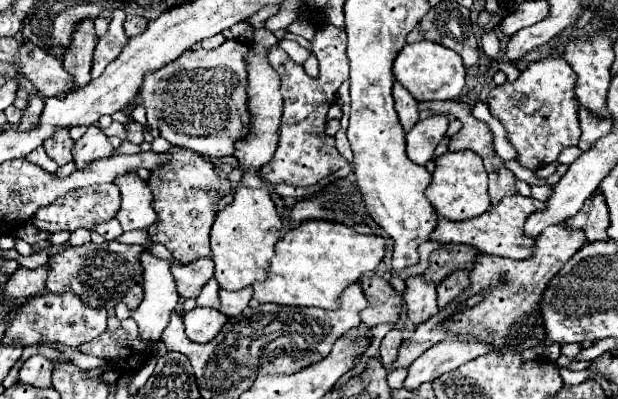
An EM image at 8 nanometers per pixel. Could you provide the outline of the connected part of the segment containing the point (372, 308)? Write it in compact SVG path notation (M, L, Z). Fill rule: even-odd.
M362 275L358 279L368 305L360 313L362 321L368 327L376 327L380 323L396 323L400 317L400 307L402 307L402 295L390 287L382 277L366 277Z

